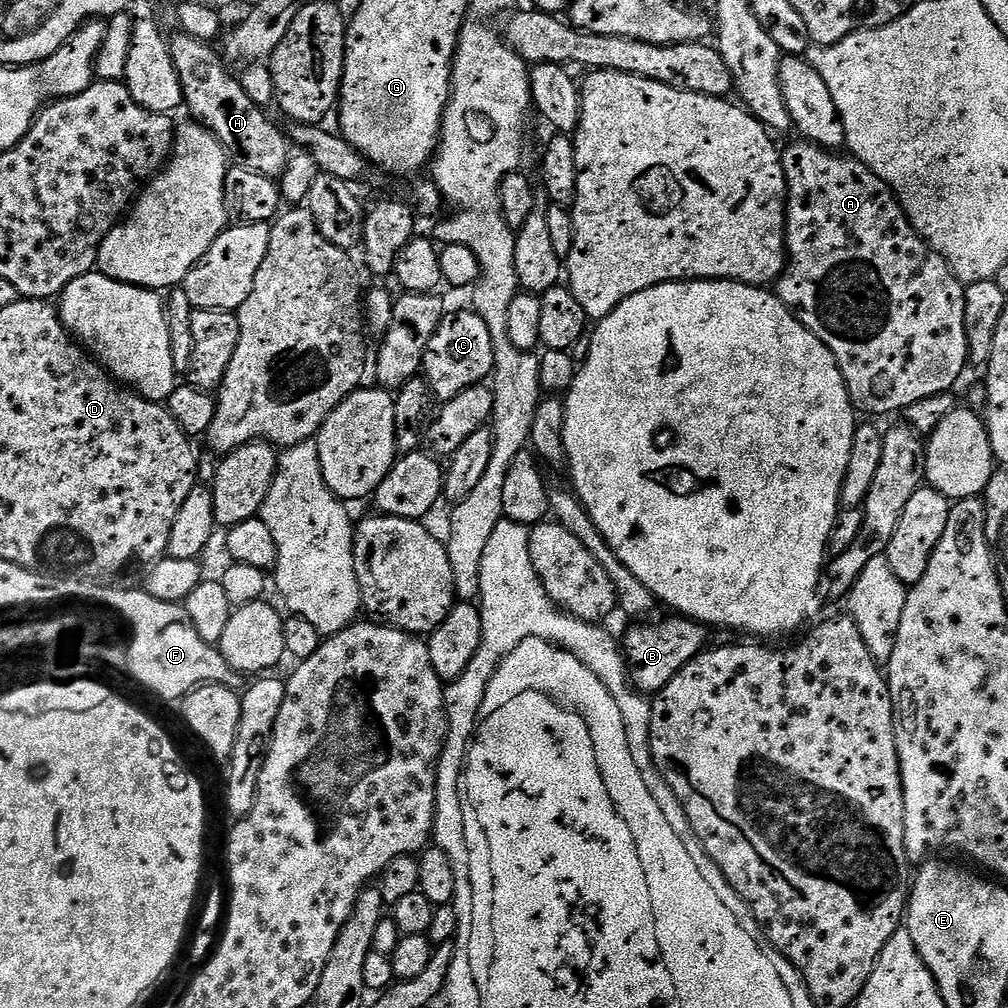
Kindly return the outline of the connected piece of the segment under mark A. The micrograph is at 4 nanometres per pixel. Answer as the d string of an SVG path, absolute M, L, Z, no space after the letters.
M799 143L790 145L788 149L785 147L782 152L784 177L788 183L788 217L784 227L784 246L788 253L788 262L784 273L774 285L776 296L802 322L802 326L806 326L836 355L844 381L848 384L852 406L861 413L869 412L872 416L884 416L887 412L900 414L904 409L914 406L914 402L922 402L922 398L952 392L968 364L970 355L966 338L965 285L952 273L947 262L937 252L933 252L928 243L916 233L888 184L875 176L861 160L836 150L820 148L817 144Z

